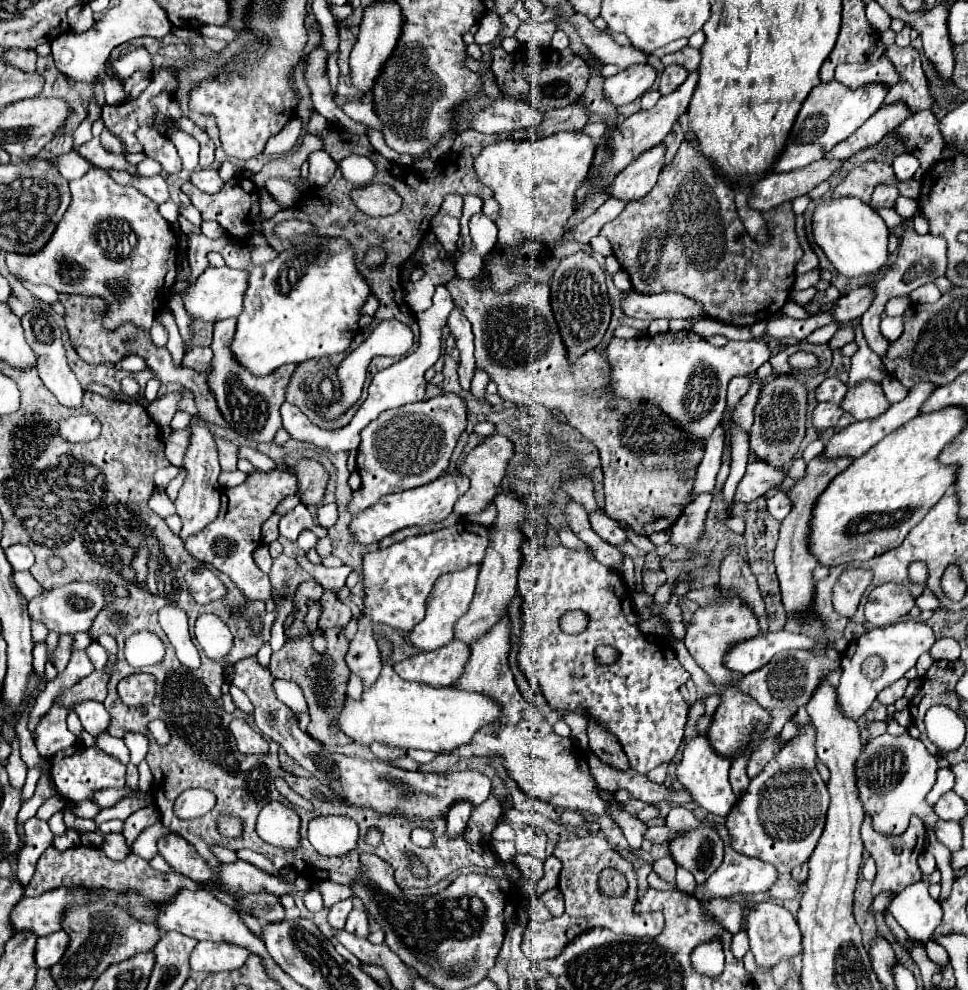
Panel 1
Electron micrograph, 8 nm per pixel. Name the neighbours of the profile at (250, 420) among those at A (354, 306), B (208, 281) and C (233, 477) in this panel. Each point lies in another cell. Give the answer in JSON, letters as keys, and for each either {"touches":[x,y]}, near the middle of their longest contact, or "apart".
{"A":{"touches":[243,364]},"B":{"touches":[225,318]},"C":"apart"}

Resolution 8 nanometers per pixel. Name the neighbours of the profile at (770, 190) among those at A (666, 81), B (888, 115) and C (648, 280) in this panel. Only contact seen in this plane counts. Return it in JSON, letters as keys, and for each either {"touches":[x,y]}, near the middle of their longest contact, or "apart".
{"A":"apart","B":{"touches":[836,158]},"C":{"touches":[778,206]}}

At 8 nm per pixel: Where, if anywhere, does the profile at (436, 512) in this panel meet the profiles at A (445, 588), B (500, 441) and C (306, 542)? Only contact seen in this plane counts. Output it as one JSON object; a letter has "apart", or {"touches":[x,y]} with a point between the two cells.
{"A":"apart","B":{"touches":[466,492]},"C":"apart"}

